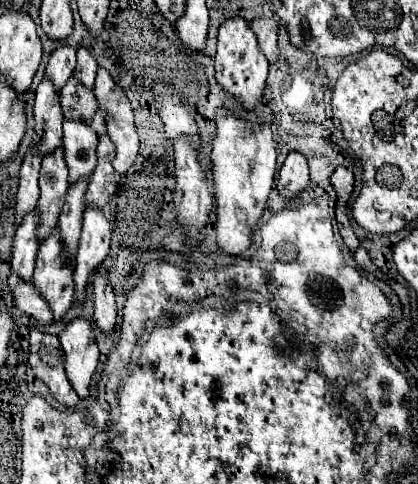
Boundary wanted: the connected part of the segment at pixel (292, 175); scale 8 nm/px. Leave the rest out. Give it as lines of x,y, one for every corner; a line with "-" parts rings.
290,151
280,173
278,173
278,191
284,197
296,197
302,189
308,187
308,161
302,153

